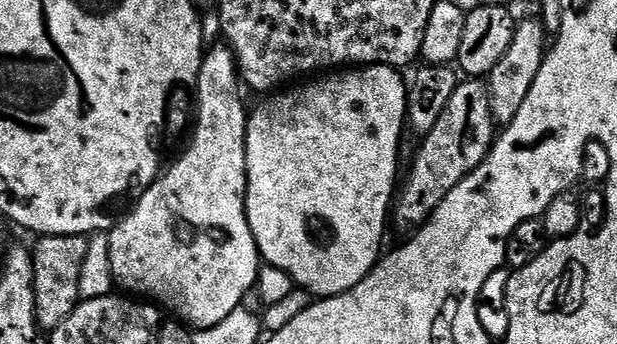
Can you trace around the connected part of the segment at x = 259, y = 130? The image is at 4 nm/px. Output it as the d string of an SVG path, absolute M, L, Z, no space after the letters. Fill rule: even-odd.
M363 66L346 68L341 72L330 72L319 82L310 82L307 86L295 85L295 90L275 93L267 97L263 106L249 111L246 120L246 215L252 228L252 236L258 245L261 261L267 266L280 268L288 272L295 287L305 290L315 299L334 298L337 294L348 292L372 272L372 268L383 257L382 237L386 234L386 213L392 210L392 199L396 194L394 177L398 174L398 145L402 142L402 126L407 125L408 86L393 66Z

